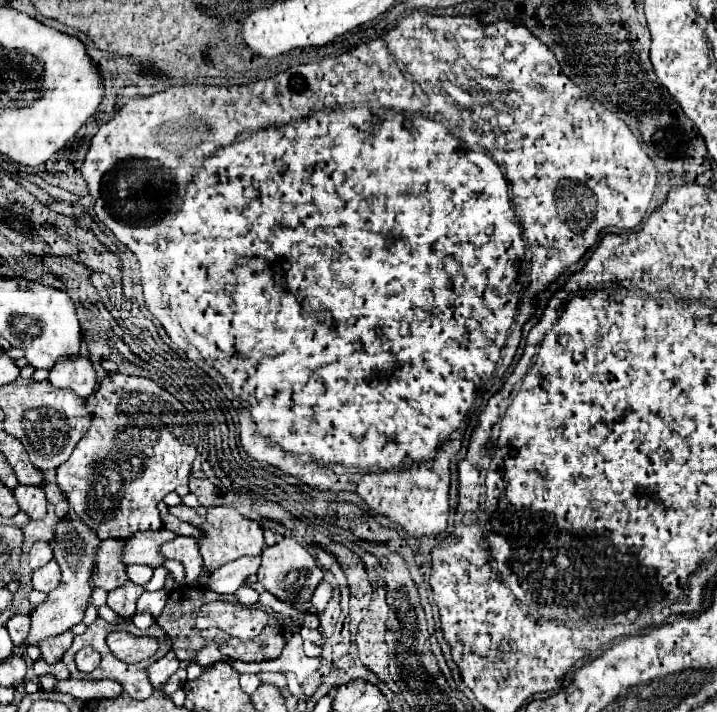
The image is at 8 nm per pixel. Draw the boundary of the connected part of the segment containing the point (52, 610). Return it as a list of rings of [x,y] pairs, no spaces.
[[[62,518],[60,524],[56,526],[56,536],[54,536],[54,560],[58,562],[62,570],[62,580],[60,584],[48,594],[48,598],[36,606],[32,612],[32,626],[30,634],[24,644],[38,644],[48,636],[62,634],[70,630],[74,624],[82,622],[84,610],[88,608],[88,600],[92,596],[92,576],[94,576],[94,564],[98,564],[98,548],[100,548],[100,538],[90,530],[82,520],[78,518]]]

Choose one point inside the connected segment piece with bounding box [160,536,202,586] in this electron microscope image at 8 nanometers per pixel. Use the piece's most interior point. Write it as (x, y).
(184, 548)

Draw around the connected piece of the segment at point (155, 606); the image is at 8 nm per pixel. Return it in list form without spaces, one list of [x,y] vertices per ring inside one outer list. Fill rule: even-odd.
[[[156,590],[156,592],[144,592],[140,598],[138,598],[138,604],[136,604],[136,610],[138,612],[150,612],[152,614],[154,624],[157,624],[157,618],[162,614],[162,608],[166,604],[166,598],[168,598],[168,592],[166,590]]]

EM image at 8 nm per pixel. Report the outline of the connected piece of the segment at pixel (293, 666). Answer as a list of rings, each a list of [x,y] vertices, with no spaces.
[[[294,634],[292,642],[286,644],[284,652],[280,658],[268,662],[258,662],[258,672],[294,672],[298,676],[298,682],[304,684],[306,678],[310,678],[320,666],[322,666],[321,657],[308,657],[302,650],[302,638],[300,634]]]

